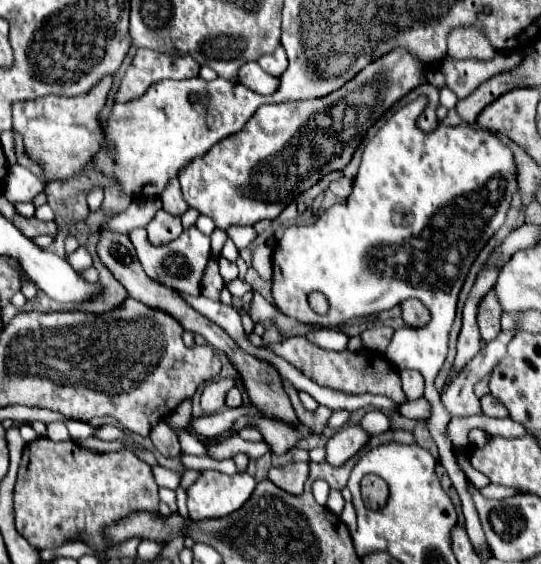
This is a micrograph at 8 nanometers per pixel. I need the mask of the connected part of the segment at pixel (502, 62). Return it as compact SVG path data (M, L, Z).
M498 52L496 58L488 62L480 60L454 60L450 56L444 58L440 72L446 76L448 88L458 96L466 98L470 96L482 82L490 80L494 74L506 72L516 68L522 62L520 52Z

